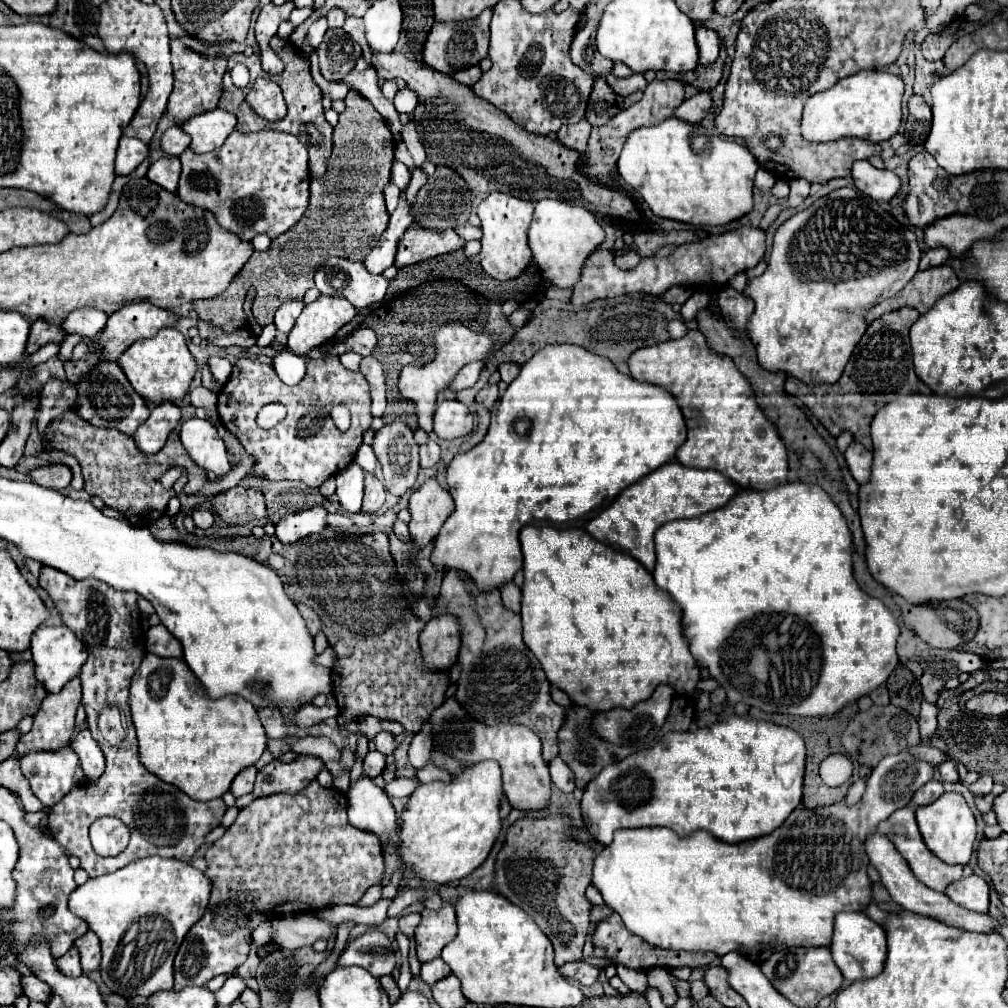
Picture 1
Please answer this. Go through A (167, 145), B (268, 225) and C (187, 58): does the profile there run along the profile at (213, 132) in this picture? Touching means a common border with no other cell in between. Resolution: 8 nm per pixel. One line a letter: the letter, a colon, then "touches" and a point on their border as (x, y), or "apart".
A: touches (189, 136)
B: touches (214, 149)
C: touches (197, 115)

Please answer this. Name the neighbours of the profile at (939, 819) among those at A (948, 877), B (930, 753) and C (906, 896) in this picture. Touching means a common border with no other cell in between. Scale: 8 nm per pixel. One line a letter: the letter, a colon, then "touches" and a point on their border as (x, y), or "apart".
A: touches (928, 847)
B: apart
C: apart

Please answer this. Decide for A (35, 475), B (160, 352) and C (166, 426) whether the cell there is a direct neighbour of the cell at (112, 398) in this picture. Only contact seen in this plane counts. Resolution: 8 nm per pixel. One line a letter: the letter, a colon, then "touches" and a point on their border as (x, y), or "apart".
A: apart
B: touches (131, 384)
C: touches (143, 422)

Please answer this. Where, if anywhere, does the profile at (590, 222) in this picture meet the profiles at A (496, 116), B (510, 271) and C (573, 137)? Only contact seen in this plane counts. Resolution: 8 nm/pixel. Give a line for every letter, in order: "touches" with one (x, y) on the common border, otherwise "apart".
A: touches (584, 207)
B: touches (526, 232)
C: apart

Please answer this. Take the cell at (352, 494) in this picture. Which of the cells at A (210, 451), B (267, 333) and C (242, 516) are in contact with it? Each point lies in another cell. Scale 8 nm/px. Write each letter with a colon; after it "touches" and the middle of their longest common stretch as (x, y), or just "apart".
A: apart
B: apart
C: apart

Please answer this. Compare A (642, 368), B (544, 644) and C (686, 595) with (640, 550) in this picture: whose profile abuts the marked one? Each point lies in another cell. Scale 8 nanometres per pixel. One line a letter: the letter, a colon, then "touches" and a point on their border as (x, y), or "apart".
A: touches (709, 468)
B: touches (618, 548)
C: touches (685, 518)

